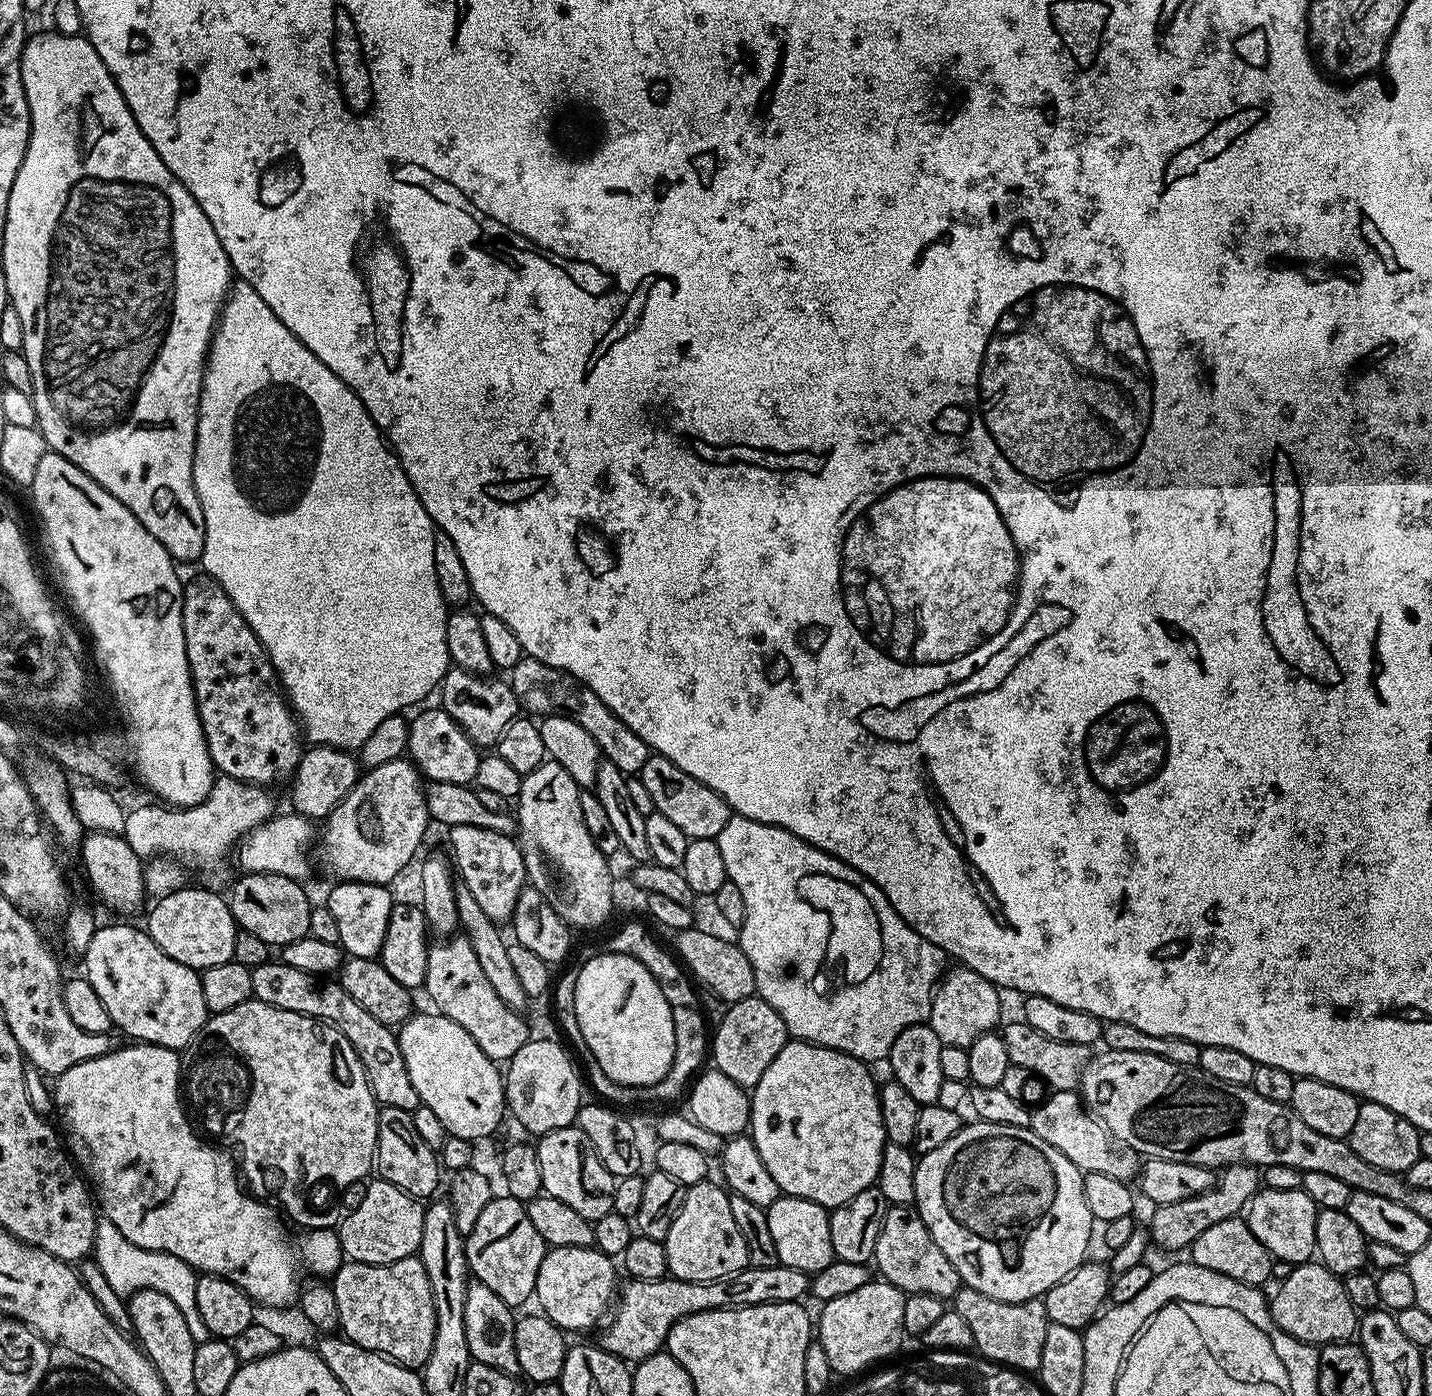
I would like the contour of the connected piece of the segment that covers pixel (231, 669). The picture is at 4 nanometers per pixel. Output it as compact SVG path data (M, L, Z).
M207 574L199 575L192 576L189 580L187 577L183 581L182 626L184 627L184 637L186 638L188 673L192 676L192 689L196 699L198 718L202 722L206 746L208 747L208 753L212 759L215 771L226 776L232 776L235 780L242 780L246 784L259 784L261 786L273 786L272 784L278 783L279 780L284 780L284 782L291 781L302 755L302 747L300 748L300 744L302 745L302 729L276 679L276 671L272 669L272 663L262 646L262 642L254 634L254 630L248 625L246 618L242 618L238 606L234 606L234 602L230 598L230 594L226 594L226 590L222 590L222 586L214 577Z

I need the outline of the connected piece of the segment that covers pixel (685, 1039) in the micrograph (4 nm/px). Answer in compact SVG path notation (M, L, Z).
M674 1006L672 1017L674 1018L674 1062L670 1066L666 1078L662 1078L662 1082L651 1084L645 1088L631 1088L610 1079L602 1070L602 1066L598 1066L596 1060L589 1059L587 1061L587 1083L588 1080L592 1083L592 1088L600 1095L597 1097L601 1101L607 1102L617 1109L628 1110L624 1108L640 1108L643 1104L668 1104L671 1100L678 1099L680 1095L682 1095L681 1097L685 1095L686 1089L693 1083L694 1077L705 1067L706 1061L709 1059L710 1024L705 1013L699 1007Z

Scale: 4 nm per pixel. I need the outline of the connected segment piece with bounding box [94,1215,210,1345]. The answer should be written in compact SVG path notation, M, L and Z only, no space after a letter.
M101 1215L96 1221L96 1246L94 1249L94 1261L101 1268L110 1286L123 1298L132 1295L133 1292L141 1292L144 1288L158 1290L158 1294L166 1294L178 1310L182 1310L182 1318L186 1318L186 1326L190 1326L190 1338L194 1338L196 1345L210 1339L206 1330L206 1322L202 1322L202 1314L198 1310L198 1294L196 1282L198 1273L191 1268L182 1258L174 1258L174 1254L146 1250L142 1246L134 1246L110 1222L110 1218Z

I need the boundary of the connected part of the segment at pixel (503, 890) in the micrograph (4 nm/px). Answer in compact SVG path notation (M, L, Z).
M454 826L448 828L446 834L452 843L452 852L456 855L455 871L470 894L474 894L478 906L482 906L484 913L492 920L511 921L520 891L526 887L524 859L519 843L512 836L503 836L500 832L478 826Z

